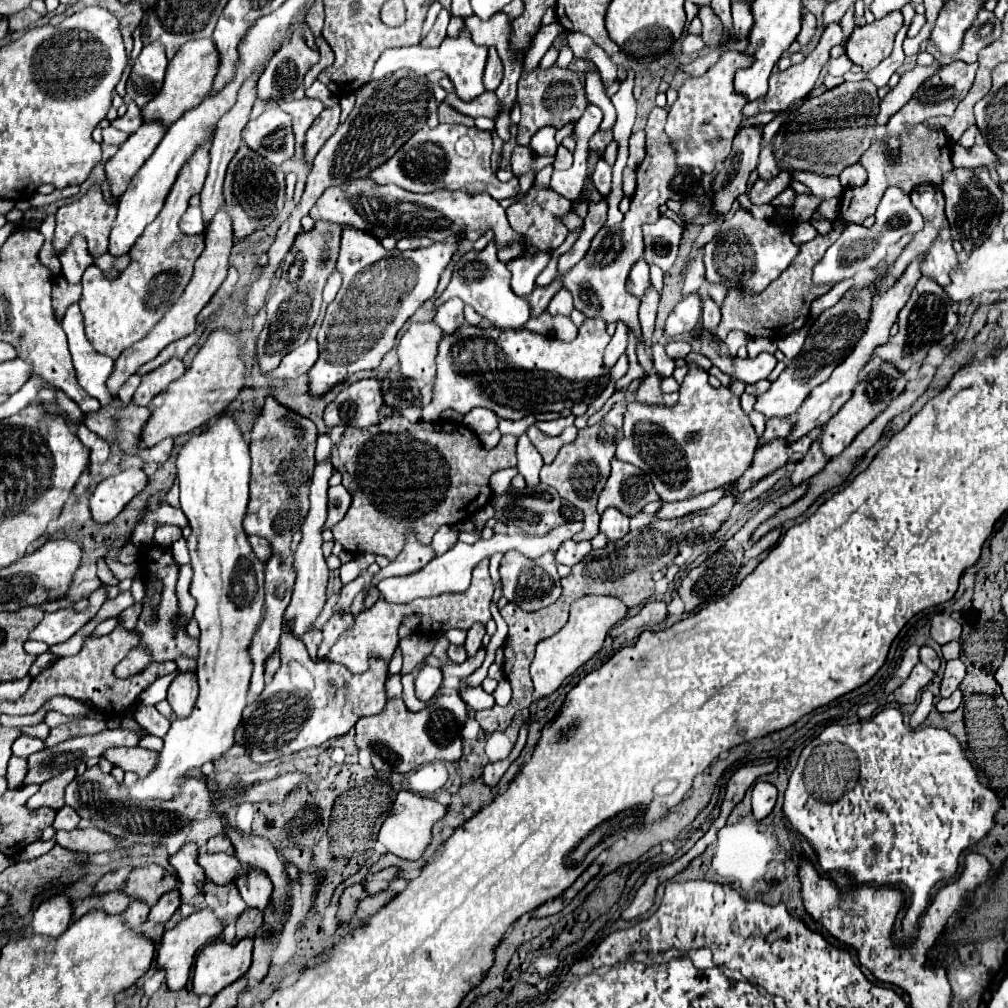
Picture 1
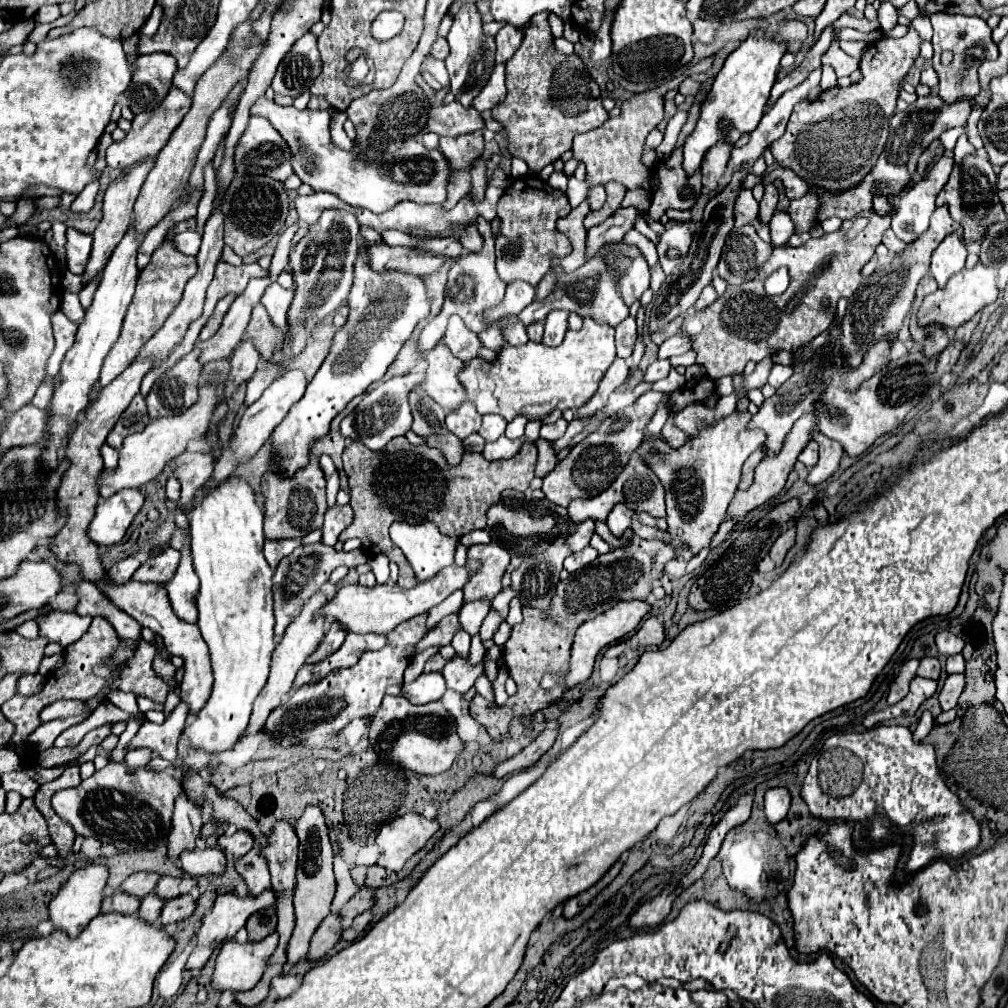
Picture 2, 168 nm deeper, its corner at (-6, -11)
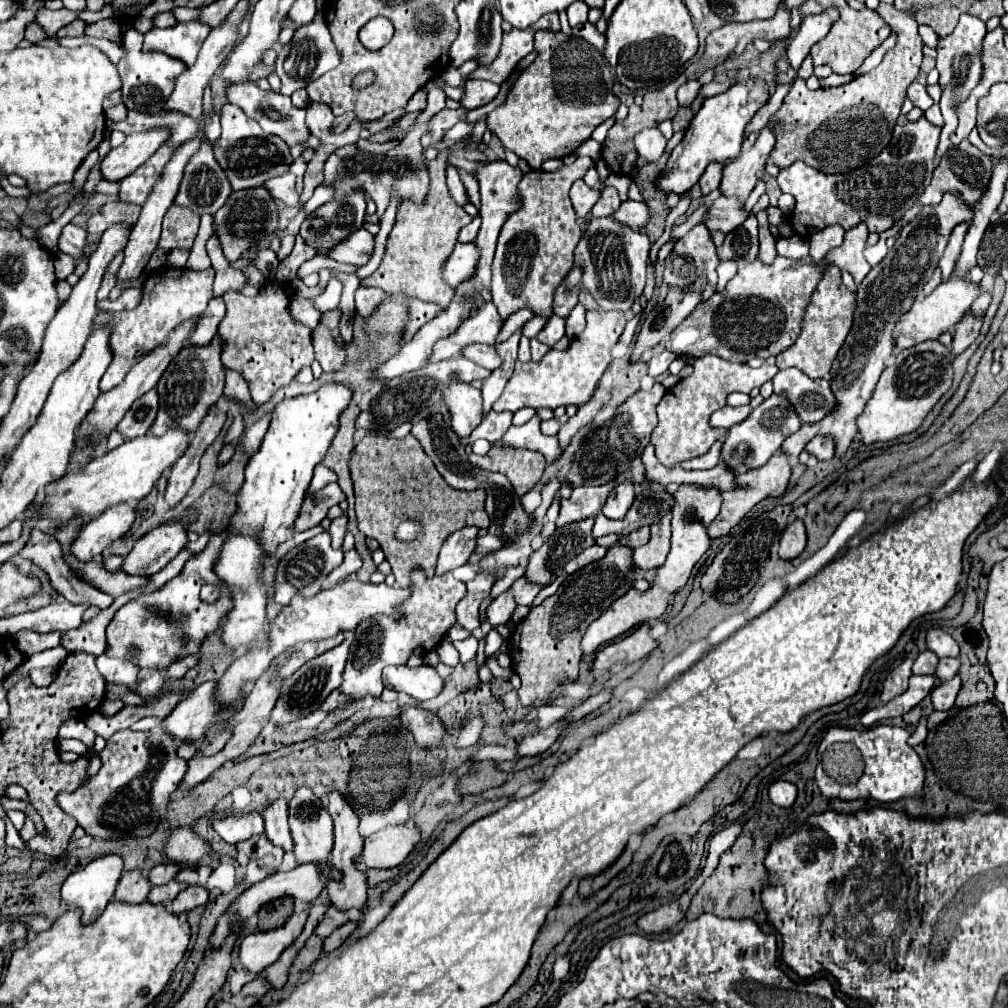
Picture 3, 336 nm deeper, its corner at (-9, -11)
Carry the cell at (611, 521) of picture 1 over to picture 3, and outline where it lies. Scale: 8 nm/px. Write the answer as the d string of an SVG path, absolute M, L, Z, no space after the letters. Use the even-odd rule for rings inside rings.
M621 483L617 489L613 489L609 501L605 503L603 515L609 519L623 519L627 515L627 511L631 509L635 501L635 493L633 493L633 485L625 485Z

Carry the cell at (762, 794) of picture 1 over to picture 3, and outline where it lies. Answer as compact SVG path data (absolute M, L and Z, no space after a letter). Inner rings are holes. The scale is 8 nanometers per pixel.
M775 781L769 787L769 799L777 807L789 809L795 803L795 797L797 797L797 787L789 781Z

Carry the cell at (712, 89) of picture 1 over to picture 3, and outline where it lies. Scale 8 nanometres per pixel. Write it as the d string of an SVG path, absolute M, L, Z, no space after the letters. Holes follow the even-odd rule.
M717 161L707 165L707 169L705 169L705 173L703 173L701 181L699 181L703 195L709 195L711 191L715 191L719 187L719 183L721 183L721 171L723 171L723 165L717 163Z

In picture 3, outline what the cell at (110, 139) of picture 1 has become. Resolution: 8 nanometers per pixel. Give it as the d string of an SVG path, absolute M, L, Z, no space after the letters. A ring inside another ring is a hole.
M153 127L139 133L129 133L125 143L111 149L101 161L103 179L119 181L121 177L127 177L139 165L143 165L143 161L147 161L169 137L169 127Z

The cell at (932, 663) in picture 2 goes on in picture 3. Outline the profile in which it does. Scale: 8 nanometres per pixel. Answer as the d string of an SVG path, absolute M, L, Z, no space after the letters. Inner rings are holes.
M923 651L917 659L915 659L915 665L913 665L913 673L919 673L919 675L933 675L935 673L935 667L937 667L939 659L931 653L931 651Z

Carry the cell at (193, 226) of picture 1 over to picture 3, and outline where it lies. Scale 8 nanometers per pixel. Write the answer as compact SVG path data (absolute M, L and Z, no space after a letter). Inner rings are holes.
M177 247L177 249L173 249L173 251L169 253L167 263L169 263L169 265L177 265L177 267L185 267L185 263L187 263L187 259L189 259L189 253L191 253L191 249Z

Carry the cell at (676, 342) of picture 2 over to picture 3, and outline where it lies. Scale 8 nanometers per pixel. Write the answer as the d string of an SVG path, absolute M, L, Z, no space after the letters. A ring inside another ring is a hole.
M663 349L663 351L653 353L653 357L649 359L649 375L651 377L657 377L657 375L665 373L673 359L677 359L677 355L673 351L669 351L669 349Z

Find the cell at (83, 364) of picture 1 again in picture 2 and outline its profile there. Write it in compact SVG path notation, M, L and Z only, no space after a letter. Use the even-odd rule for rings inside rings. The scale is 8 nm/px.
M64 293L64 295L62 295L60 309L62 309L62 313L64 313L68 319L72 319L72 321L78 321L78 319L84 317L84 309L82 309L82 305L80 305L80 301L78 301L78 295L74 295L74 293Z

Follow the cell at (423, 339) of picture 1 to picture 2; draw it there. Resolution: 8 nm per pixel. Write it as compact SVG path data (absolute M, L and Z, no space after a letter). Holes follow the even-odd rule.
M444 343L436 345L430 353L426 353L428 371L422 389L446 411L458 409L466 401L466 391L458 381L458 373L462 371L462 361L446 349Z

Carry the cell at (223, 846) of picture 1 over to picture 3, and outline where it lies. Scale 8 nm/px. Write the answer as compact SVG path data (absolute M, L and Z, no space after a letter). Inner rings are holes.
M249 813L243 817L223 817L213 823L213 829L223 841L237 845L253 835L263 835L263 817L259 813Z

